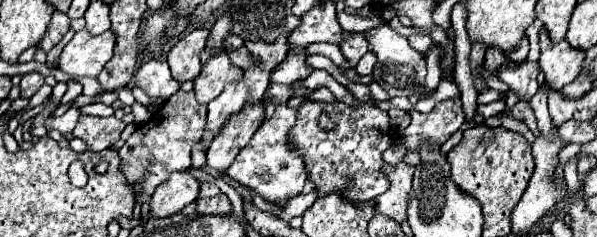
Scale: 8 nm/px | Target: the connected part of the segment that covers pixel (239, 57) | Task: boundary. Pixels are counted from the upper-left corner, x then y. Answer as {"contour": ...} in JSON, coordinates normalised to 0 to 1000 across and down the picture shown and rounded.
{"contour":[[[404,194],[400,211],[387,211],[387,219],[384,219],[384,245],[387,245],[387,262],[394,262],[394,270],[404,278],[404,287],[417,287],[417,278],[424,270],[424,245],[420,245],[420,228],[414,219],[410,194]]]}

